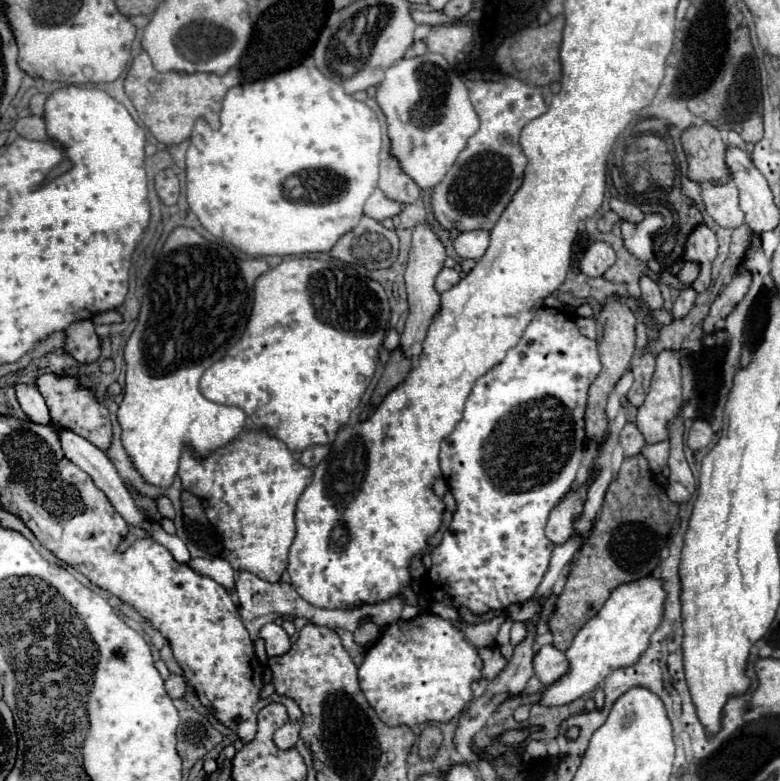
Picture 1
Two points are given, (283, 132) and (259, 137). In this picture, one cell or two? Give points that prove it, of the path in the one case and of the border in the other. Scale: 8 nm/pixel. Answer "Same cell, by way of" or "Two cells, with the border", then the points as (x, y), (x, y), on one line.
Same cell, by way of (269, 131)

